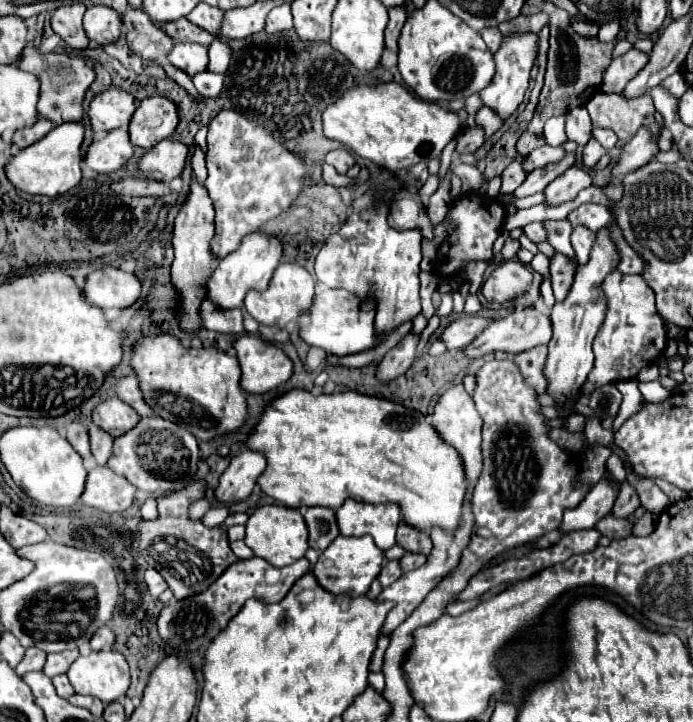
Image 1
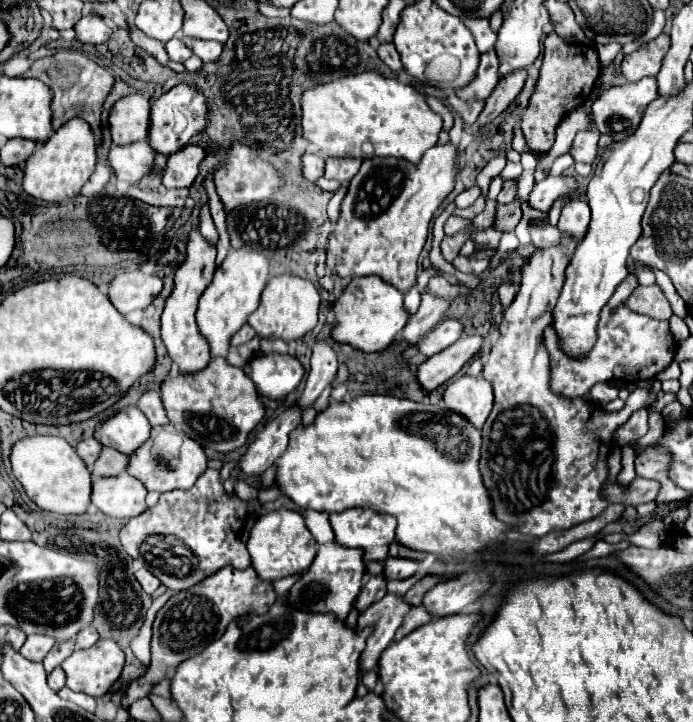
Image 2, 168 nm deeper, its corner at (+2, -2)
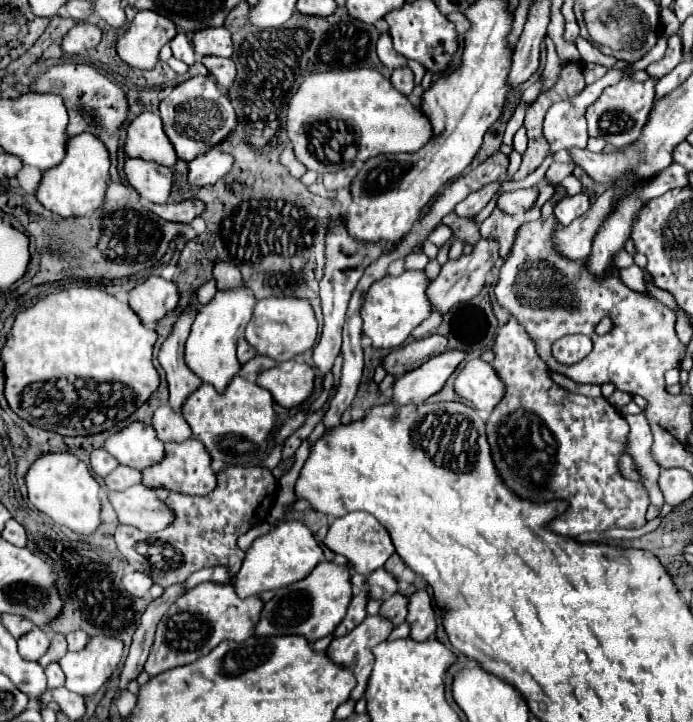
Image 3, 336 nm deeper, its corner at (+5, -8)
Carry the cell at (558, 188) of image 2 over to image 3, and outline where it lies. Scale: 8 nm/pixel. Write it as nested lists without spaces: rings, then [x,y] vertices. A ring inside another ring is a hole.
[[[526,188],[526,190],[514,190],[502,194],[496,206],[508,214],[524,214],[536,204],[536,200],[538,200],[538,190]]]

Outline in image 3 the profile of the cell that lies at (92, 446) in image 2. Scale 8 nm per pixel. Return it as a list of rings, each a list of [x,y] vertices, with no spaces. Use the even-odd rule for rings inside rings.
[[[96,448],[90,454],[90,466],[92,466],[92,472],[96,476],[106,476],[106,474],[110,474],[118,466],[118,462],[104,448]]]

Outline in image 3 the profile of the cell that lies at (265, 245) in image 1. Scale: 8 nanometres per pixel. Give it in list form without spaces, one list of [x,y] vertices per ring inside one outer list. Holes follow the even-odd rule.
[[[244,284],[218,290],[206,306],[200,306],[192,324],[190,336],[186,340],[186,364],[202,378],[202,382],[212,384],[218,392],[222,392],[232,376],[240,370],[240,362],[236,360],[236,340],[244,334],[244,328],[254,312],[254,304],[256,298]]]

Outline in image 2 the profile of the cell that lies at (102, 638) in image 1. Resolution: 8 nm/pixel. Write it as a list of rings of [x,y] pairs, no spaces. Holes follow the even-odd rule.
[[[91,626],[83,628],[83,632],[77,634],[77,646],[79,646],[79,648],[91,648],[97,640],[99,640],[99,634],[97,634],[95,628],[91,628]]]

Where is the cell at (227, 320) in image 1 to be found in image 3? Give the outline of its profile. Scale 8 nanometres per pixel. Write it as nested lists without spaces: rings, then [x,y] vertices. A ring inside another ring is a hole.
[[[240,338],[240,342],[238,342],[238,360],[242,364],[246,364],[254,356],[256,356],[256,350],[252,350],[252,346],[246,342],[246,338]]]

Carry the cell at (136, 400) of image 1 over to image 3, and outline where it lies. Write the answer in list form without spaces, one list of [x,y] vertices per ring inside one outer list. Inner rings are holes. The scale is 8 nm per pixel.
[[[158,406],[152,414],[152,426],[158,434],[160,440],[176,440],[176,442],[182,442],[186,438],[192,436],[190,432],[190,426],[186,424],[186,420],[176,414],[170,406]]]

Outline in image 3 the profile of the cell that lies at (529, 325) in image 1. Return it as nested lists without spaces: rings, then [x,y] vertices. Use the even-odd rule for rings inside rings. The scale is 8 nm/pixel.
[[[446,350],[436,358],[430,358],[416,370],[400,376],[394,384],[394,404],[422,404],[430,396],[442,390],[446,380],[466,358],[464,350]]]

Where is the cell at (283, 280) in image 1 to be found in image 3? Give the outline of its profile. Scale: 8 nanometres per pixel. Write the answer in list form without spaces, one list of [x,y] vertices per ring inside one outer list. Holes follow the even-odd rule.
[[[268,296],[256,302],[252,320],[246,326],[246,340],[256,348],[258,354],[270,356],[276,362],[284,360],[284,352],[292,350],[292,358],[310,350],[316,342],[318,322],[316,314],[308,300],[304,298],[288,298],[288,296]]]

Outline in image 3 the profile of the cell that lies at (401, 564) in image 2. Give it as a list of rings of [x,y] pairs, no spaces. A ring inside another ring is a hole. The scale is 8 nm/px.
[[[380,568],[376,574],[368,576],[368,586],[370,586],[370,596],[372,598],[384,598],[386,594],[396,594],[398,592],[398,580],[388,574],[388,570]]]

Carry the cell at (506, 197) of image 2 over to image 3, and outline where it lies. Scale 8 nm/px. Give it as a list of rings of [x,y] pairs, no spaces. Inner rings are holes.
[[[492,210],[492,214],[480,222],[480,236],[496,236],[500,242],[500,256],[504,256],[516,238],[516,230],[522,226],[522,218],[520,216],[510,216],[504,214],[502,210]]]

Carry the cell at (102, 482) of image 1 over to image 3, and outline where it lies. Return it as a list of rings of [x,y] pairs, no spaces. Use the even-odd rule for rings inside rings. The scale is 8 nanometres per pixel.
[[[142,484],[124,492],[110,492],[108,502],[112,504],[120,524],[134,526],[142,532],[158,532],[172,522],[172,512],[156,498],[154,490]]]

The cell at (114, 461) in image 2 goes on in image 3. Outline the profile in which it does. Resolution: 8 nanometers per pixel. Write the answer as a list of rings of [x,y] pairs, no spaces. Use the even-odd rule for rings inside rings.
[[[118,466],[116,470],[112,470],[112,474],[108,474],[108,478],[104,478],[108,490],[126,490],[138,482],[140,482],[140,472],[128,466]]]

